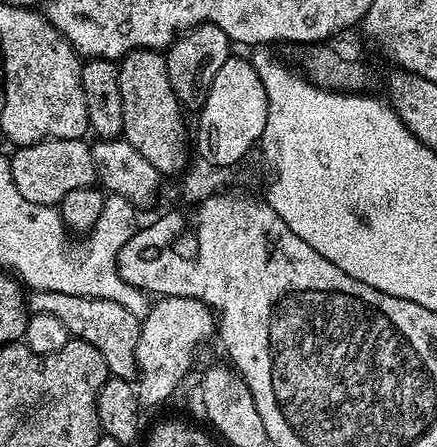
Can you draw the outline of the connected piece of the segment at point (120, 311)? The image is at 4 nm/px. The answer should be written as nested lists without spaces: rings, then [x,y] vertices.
[[[31,290],[26,295],[26,300],[27,309],[31,314],[54,316],[56,320],[61,320],[61,324],[65,324],[71,338],[80,338],[93,344],[93,348],[97,348],[97,352],[101,352],[101,356],[105,356],[108,375],[128,380],[136,377],[135,345],[138,342],[141,322],[140,319],[135,318],[133,312],[129,312],[129,308],[104,298],[86,298],[85,296],[73,296],[69,292],[45,292],[44,290]]]

